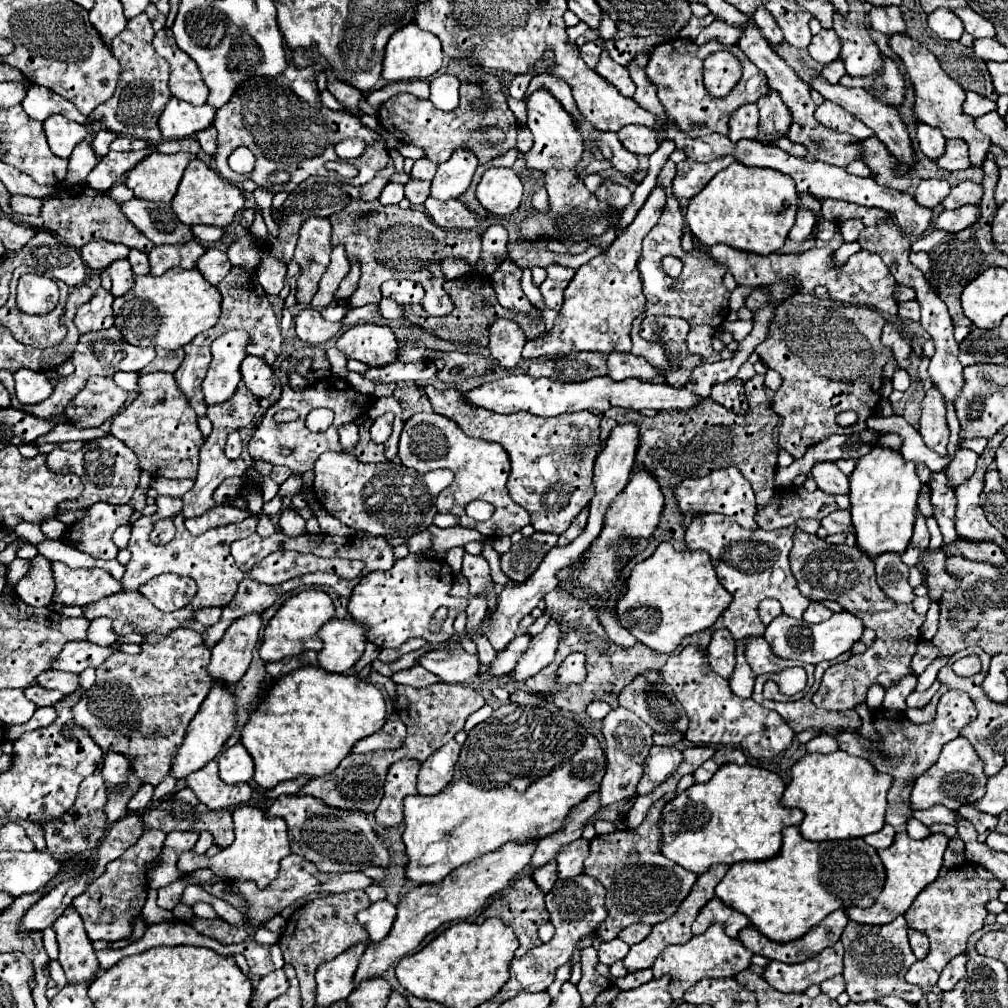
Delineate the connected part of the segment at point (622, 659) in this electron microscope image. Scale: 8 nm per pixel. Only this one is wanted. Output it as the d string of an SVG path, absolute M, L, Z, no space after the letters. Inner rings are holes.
M572 583L573 589L571 593L555 589L549 595L545 595L545 611L551 615L551 619L559 619L561 621L561 639L559 639L559 647L555 653L555 659L541 669L537 675L533 675L531 679L525 681L525 687L533 693L545 693L549 695L551 703L563 711L571 711L571 713L583 713L585 707L591 701L605 701L609 703L613 709L619 707L619 693L623 691L623 685L629 683L629 679L635 679L637 675L649 671L649 669L661 669L665 665L665 655L657 653L649 647L645 647L643 643L635 643L633 647L619 647L613 645L607 635L605 629L601 627L599 619L597 619L597 611L593 611L593 607L587 605L587 589L583 589L579 583ZM571 653L583 653L587 657L585 661L585 669L587 669L587 679L583 683L571 683L571 685L557 685L555 683L555 671L559 669L559 665L565 661L567 655Z

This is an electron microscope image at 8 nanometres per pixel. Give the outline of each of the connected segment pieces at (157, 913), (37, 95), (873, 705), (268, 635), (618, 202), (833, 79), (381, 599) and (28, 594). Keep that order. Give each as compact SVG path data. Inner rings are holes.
M149 889L147 903L145 903L145 907L143 907L141 913L143 913L143 917L149 923L161 923L161 921L171 921L173 919L173 913L171 911L157 907L157 891L153 891L153 889Z
M39 85L29 87L27 97L23 99L21 105L29 117L39 119L39 121L45 121L49 115L57 115L57 113L75 123L81 123L81 125L85 125L85 121L87 121L87 117L83 113L79 113L73 103L69 103L61 95L55 95L53 91L39 87Z
M871 685L869 693L867 693L867 707L869 709L879 709L885 697L885 689L881 685Z
M301 591L279 607L279 611L271 617L263 631L263 641L259 645L259 655L263 661L281 661L283 657L295 657L303 651L321 651L321 641L317 639L317 631L321 625L325 625L329 619L333 619L335 609L331 603L331 597L323 591Z
M605 179L601 185L599 185L599 189L597 189L597 199L601 199L601 201L607 201L609 205L613 205L615 209L625 209L629 203L631 203L631 191L627 189L627 187L623 187L623 185L619 185L619 183L615 183L615 181L611 181L611 179Z
M837 59L837 61L829 63L829 65L825 65L825 67L823 67L823 71L821 71L821 75L823 75L829 83L837 85L837 83L839 83L839 79L845 75L845 65Z
M409 553L407 557L397 559L393 569L373 571L365 575L353 589L347 611L353 621L359 621L365 625L367 639L375 643L379 649L385 649L385 647L395 649L413 637L421 637L427 643L441 643L455 635L453 621L469 605L467 599L451 597L449 595L451 587L453 587L453 571L445 561ZM441 605L449 607L449 617L443 623L443 631L431 633L429 631L431 617Z
M43 555L31 559L31 569L17 583L17 593L27 605L43 607L49 605L55 591L55 579L51 571L51 561Z

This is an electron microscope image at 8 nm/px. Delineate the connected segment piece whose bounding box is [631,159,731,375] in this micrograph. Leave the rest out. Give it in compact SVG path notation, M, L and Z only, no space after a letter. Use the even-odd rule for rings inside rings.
M667 159L663 169L657 175L657 187L661 187L665 191L667 203L665 203L665 209L663 209L663 215L661 215L659 223L643 239L643 251L641 251L641 257L637 261L637 269L641 273L643 293L647 297L647 311L643 313L643 317L637 317L633 321L633 329L631 329L631 341L633 341L631 353L633 355L643 355L661 375L665 375L671 361L669 361L663 345L651 343L651 341L645 341L645 339L639 337L641 319L645 319L647 315L671 315L671 317L685 319L691 325L689 335L687 335L689 351L695 353L695 355L701 355L703 359L709 359L713 355L711 337L717 329L721 329L721 325L725 323L725 319L729 315L729 295L731 295L731 291L723 285L723 275L727 273L727 267L723 263L717 263L701 247L693 247L689 253L683 251L683 247L681 247L683 213L681 213L679 199L671 191L671 183L675 179L675 173L677 173L677 165L671 159ZM667 255L673 255L673 257L681 259L681 263L683 263L683 271L677 279L669 277L661 267L661 261Z

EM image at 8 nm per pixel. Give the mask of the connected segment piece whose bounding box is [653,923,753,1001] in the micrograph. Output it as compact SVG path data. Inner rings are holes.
M717 923L717 925L711 925L703 935L695 935L693 939L689 939L683 945L665 947L665 951L657 957L657 961L653 965L653 975L655 977L671 975L669 993L673 995L675 1001L679 1001L679 999L683 999L683 993L701 979L735 977L737 973L741 973L743 969L749 967L751 957L753 957L753 953L747 947L743 947L743 943L739 939L729 937L725 933L723 923Z

